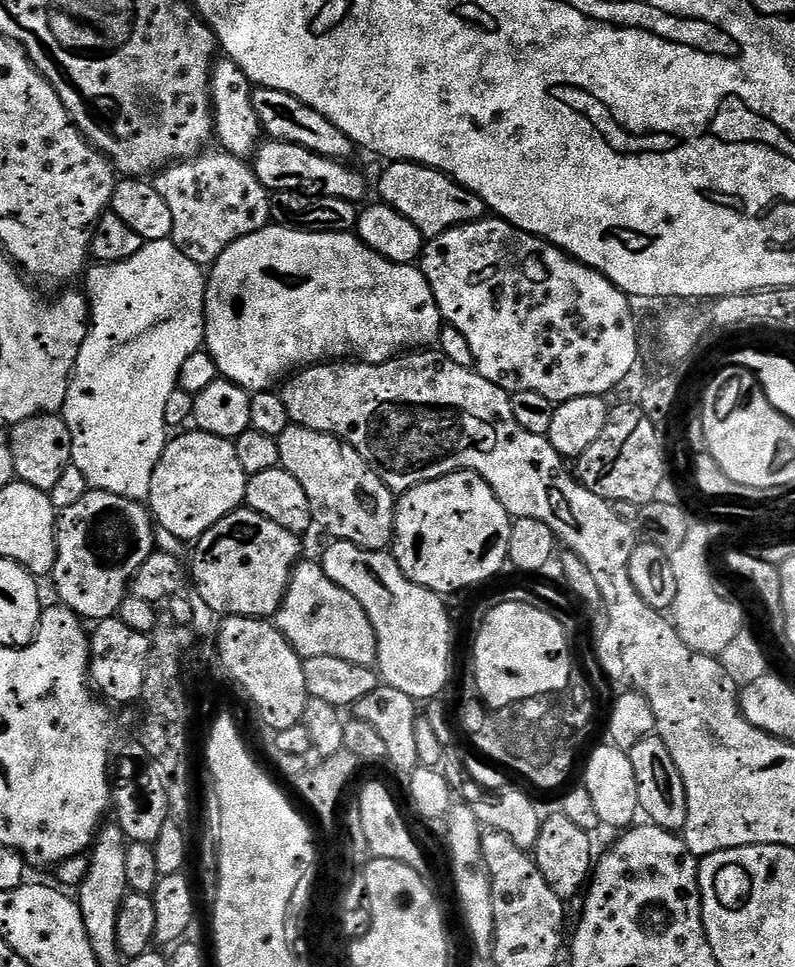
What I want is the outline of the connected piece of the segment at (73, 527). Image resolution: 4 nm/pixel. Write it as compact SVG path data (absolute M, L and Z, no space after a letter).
M90 490L74 506L63 509L56 521L56 565L51 583L56 583L59 603L85 621L111 620L120 611L120 603L129 595L136 571L150 558L156 548L156 534L152 513L141 501L127 500L118 494Z

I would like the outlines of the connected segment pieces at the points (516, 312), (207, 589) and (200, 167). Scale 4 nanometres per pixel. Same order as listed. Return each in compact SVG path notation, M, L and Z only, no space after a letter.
M485 218L483 220L475 220L473 224L460 224L457 228L451 228L446 230L440 236L433 236L424 245L424 253L419 258L418 267L423 272L424 277L428 279L428 284L432 288L432 293L436 299L437 306L440 307L441 317L451 327L462 330L462 334L466 334L466 342L470 342L470 354L474 354L474 368L479 372L482 378L486 378L490 382L494 382L494 386L498 386L503 392L529 392L530 394L542 394L542 398L546 398L551 404L564 404L570 398L586 398L587 396L602 396L607 397L608 392L612 392L632 371L636 368L636 359L640 356L640 340L636 337L636 316L632 313L633 301L625 294L618 286L614 286L614 282L610 282L604 277L603 272L595 272L594 269L588 268L585 264L581 264L580 261L572 259L568 253L562 251L560 248L554 247L554 245L548 243L547 240L540 239L539 236L532 236L529 232L523 232L520 228L516 228L514 225L508 223L506 220L499 218Z
M237 510L232 512L226 518L222 518L210 530L206 530L206 534L202 534L200 539L195 541L194 548L196 553L192 556L192 564L190 560L190 580L196 583L196 592L200 595L200 600L212 612L217 612L217 617L226 616L254 616L257 618L272 618L279 612L281 604L284 603L284 595L288 592L288 583L292 581L292 573L295 572L297 564L301 563L300 556L301 537L294 535L290 530L282 530L282 526L278 526L278 522L270 522L270 518L262 518L262 514L251 510Z
M205 150L198 156L177 162L157 173L158 194L170 206L174 218L171 240L190 262L211 266L234 242L268 227L273 219L272 197L258 182L255 167L223 150Z

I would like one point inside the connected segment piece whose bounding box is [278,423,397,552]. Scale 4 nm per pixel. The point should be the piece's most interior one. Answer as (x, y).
(347, 497)

